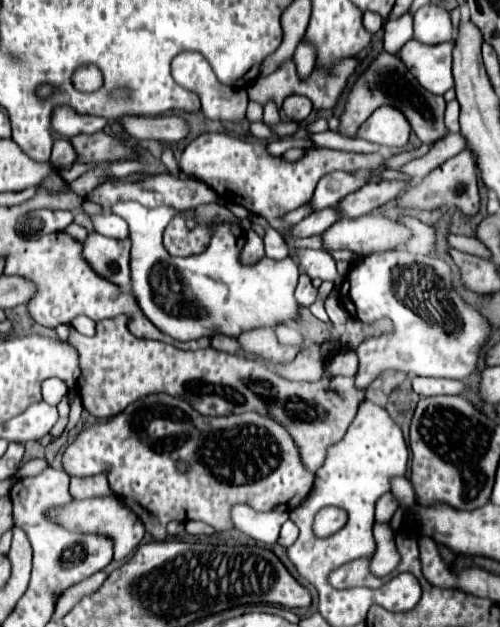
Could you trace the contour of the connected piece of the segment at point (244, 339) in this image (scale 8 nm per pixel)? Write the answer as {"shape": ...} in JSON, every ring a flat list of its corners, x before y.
{"shape":[[261,327,261,329,253,329,253,331,245,331,239,337,239,343,245,351,257,353,265,359,271,359,275,363,279,361,289,361,293,359,301,347,291,347,291,345,283,345,277,341,277,335,271,327]]}

